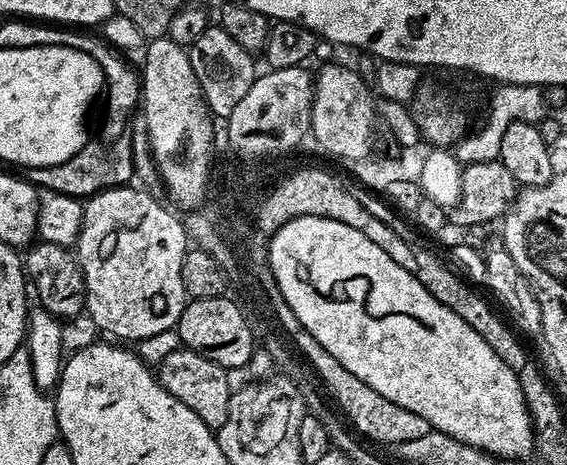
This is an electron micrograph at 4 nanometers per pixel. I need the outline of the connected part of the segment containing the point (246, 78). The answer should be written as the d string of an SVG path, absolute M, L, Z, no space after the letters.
M221 25L206 27L204 33L200 33L196 41L192 41L188 50L192 61L192 73L196 73L196 81L200 81L200 89L211 116L228 116L243 100L248 89L252 88L256 78L255 56L246 51L244 45L232 41L232 37L228 37L228 33Z

